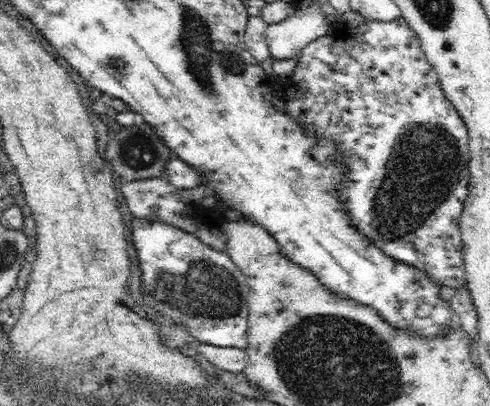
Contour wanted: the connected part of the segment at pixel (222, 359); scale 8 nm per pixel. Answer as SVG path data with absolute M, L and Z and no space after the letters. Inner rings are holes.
M202 342L194 343L193 346L197 348L198 353L210 361L210 364L222 371L242 373L248 364L248 357L244 349L221 347Z

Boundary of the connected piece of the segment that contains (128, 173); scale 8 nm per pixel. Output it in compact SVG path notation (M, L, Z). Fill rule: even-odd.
M144 121L142 124L134 123L130 127L116 130L111 135L103 156L114 167L122 182L130 182L165 176L167 162L174 154L162 141L162 137L154 131L154 127Z

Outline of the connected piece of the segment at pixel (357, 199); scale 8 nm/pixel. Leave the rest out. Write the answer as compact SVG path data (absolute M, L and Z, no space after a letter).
M402 17L400 20L392 22L368 21L362 22L357 28L351 28L346 24L336 26L336 30L331 30L331 34L326 34L309 42L302 52L296 56L297 65L294 72L290 75L288 84L284 86L282 98L286 100L285 113L290 115L301 126L307 128L309 134L315 134L322 140L333 140L341 152L344 167L346 167L346 176L343 181L337 184L338 196L342 202L345 202L345 209L350 217L351 225L360 234L383 250L386 256L391 256L396 262L403 262L410 266L415 266L418 270L426 273L434 282L440 286L450 286L456 290L466 286L466 269L462 256L462 239L459 229L459 220L463 211L466 197L469 190L469 133L467 126L462 120L460 113L454 108L454 105L447 99L444 91L441 89L438 75L433 66L427 61L425 52L421 49L418 36L414 30L406 23Z

